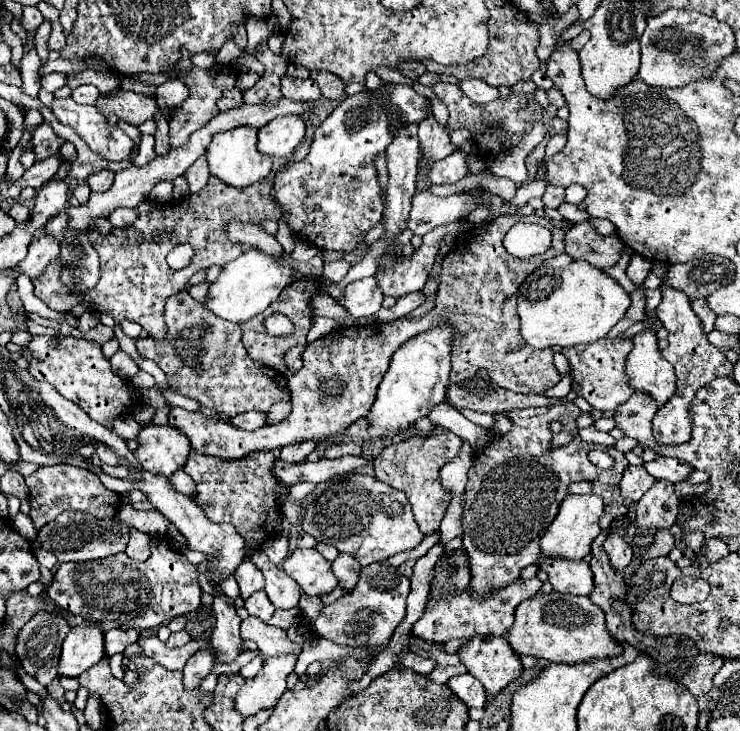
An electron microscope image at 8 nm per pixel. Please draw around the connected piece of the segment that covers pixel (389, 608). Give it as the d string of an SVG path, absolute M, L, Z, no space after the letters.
M384 561L362 567L360 581L350 595L344 595L334 605L324 606L313 623L320 637L338 645L350 647L384 647L388 645L394 629L406 617L406 597L410 593L410 579L400 575L398 569L388 567Z

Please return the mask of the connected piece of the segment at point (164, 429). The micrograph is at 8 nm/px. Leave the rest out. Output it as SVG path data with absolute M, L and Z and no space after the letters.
M146 425L140 429L138 435L138 449L134 451L134 457L138 463L154 473L172 477L174 471L182 469L190 447L180 433L168 425Z

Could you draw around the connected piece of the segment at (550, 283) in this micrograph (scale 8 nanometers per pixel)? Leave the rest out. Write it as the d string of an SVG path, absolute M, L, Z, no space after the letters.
M572 261L560 271L538 267L518 289L520 335L536 349L592 343L606 337L606 333L626 315L628 307L630 295L604 271L584 261Z

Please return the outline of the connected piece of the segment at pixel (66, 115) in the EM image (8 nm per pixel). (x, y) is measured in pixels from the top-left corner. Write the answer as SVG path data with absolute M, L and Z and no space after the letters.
M54 99L52 113L56 119L72 127L88 147L108 161L124 161L132 153L132 139L120 129L110 127L94 105L78 105L72 99Z

